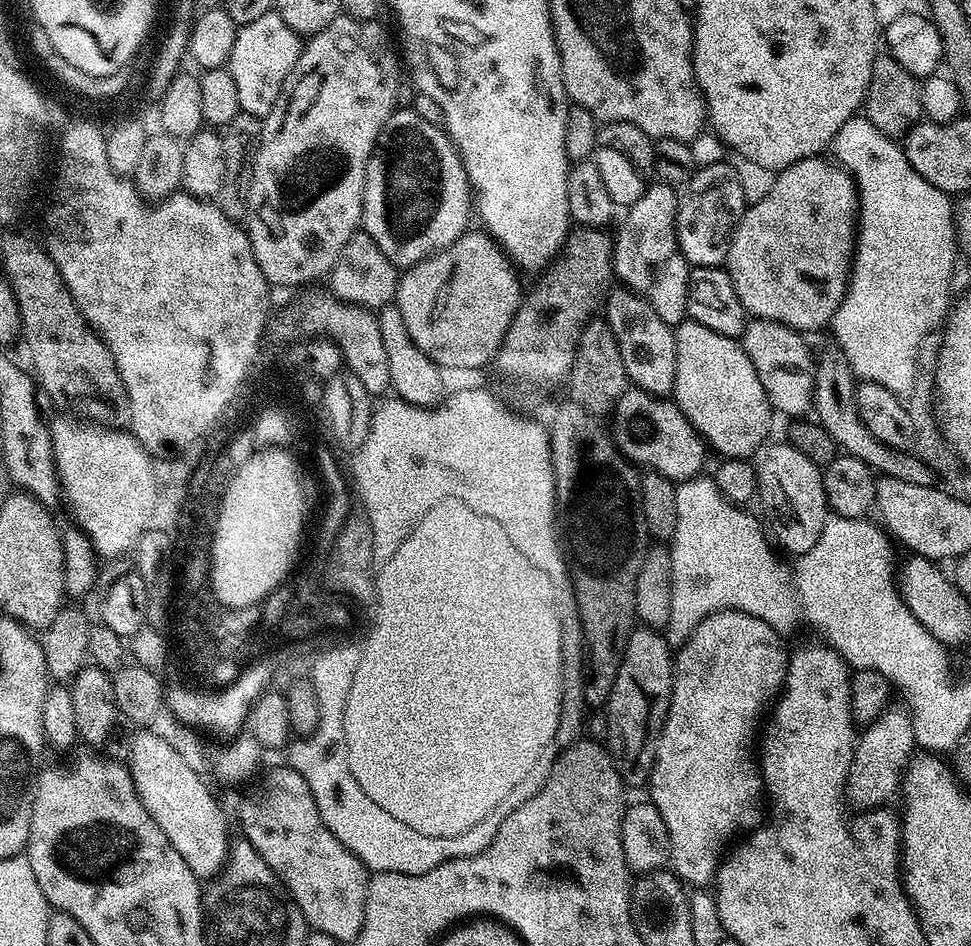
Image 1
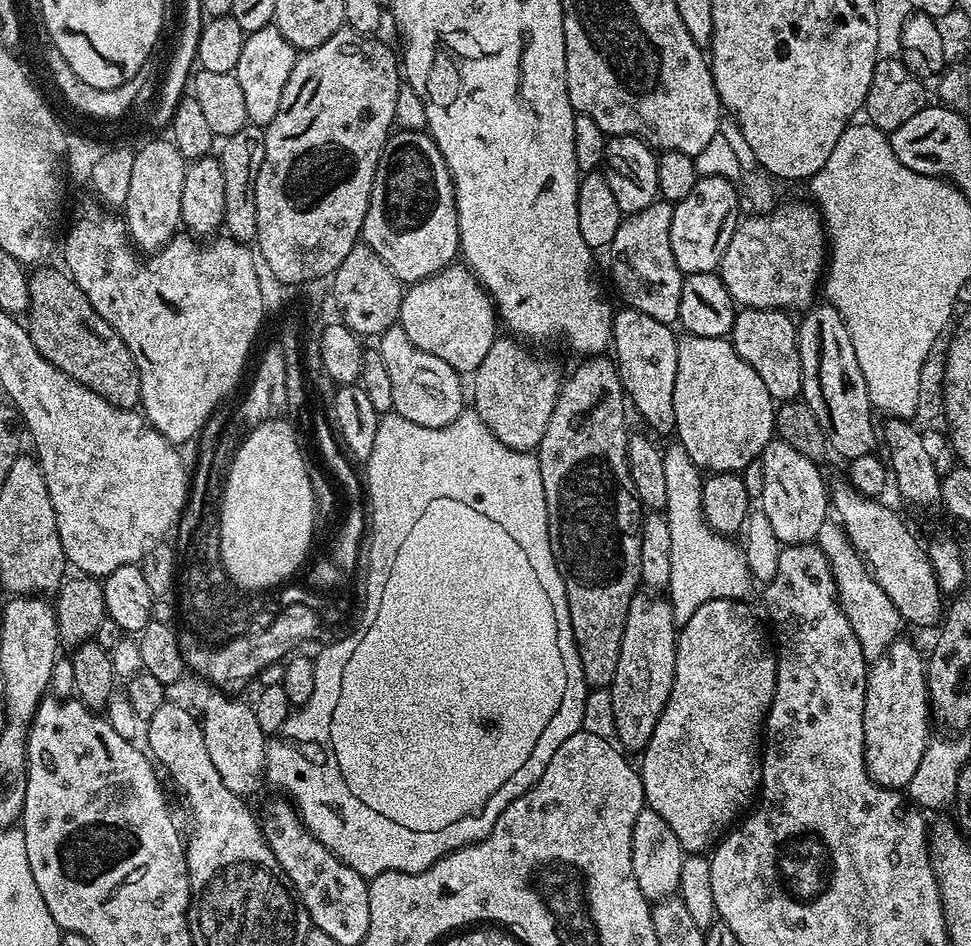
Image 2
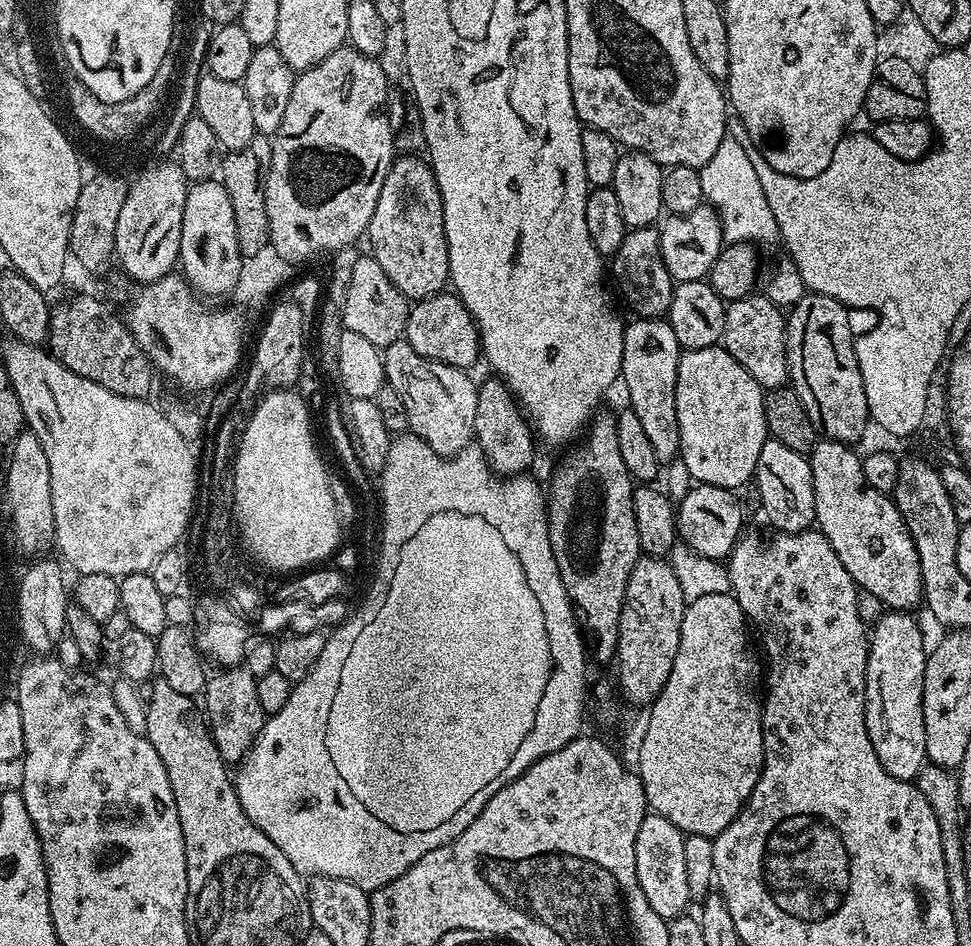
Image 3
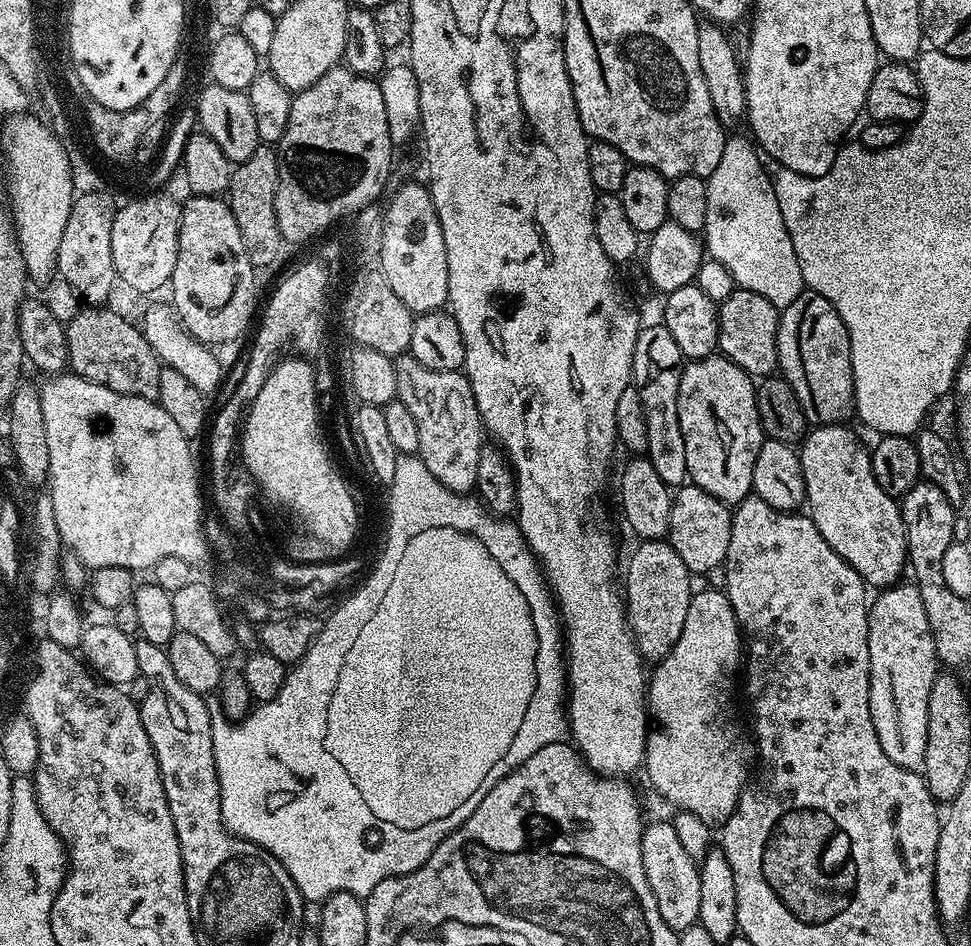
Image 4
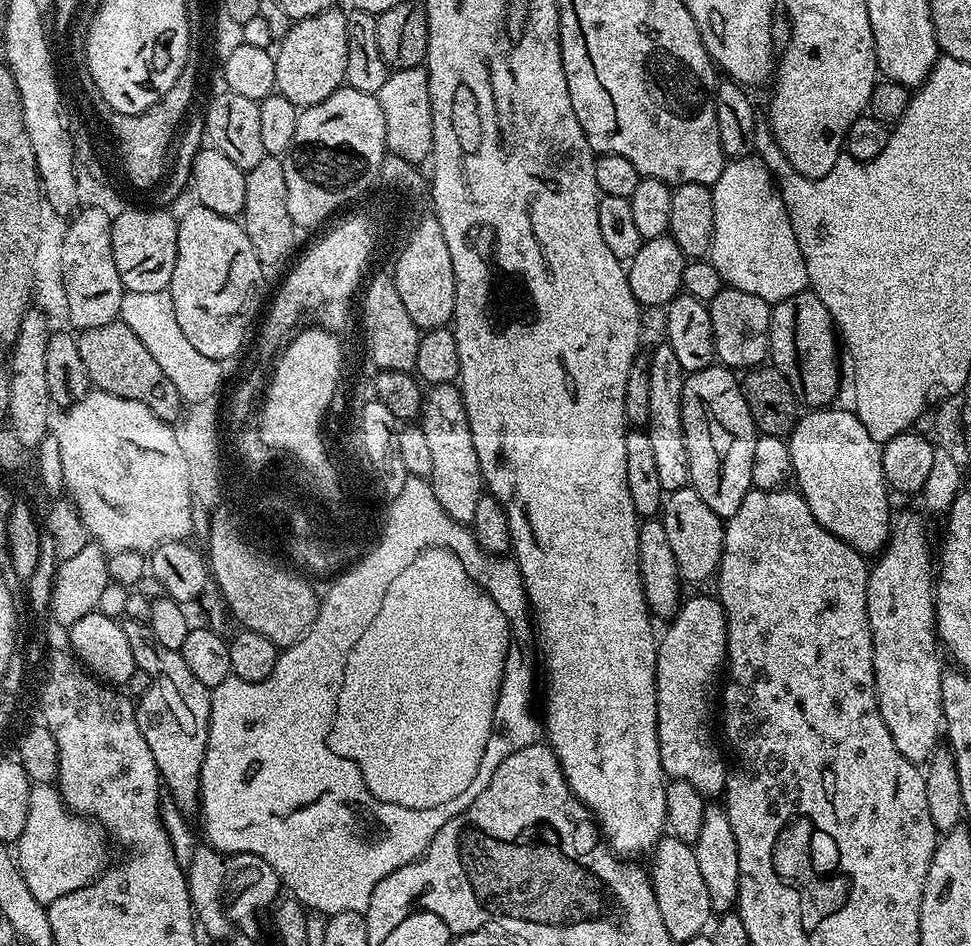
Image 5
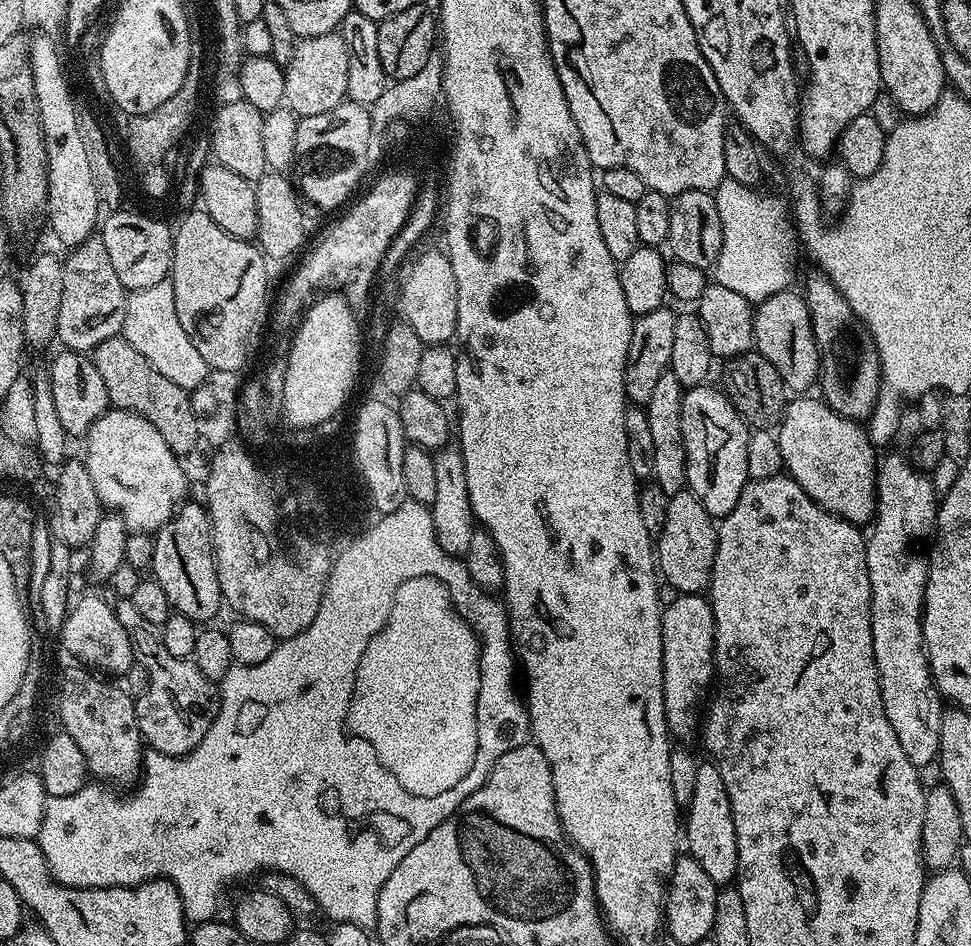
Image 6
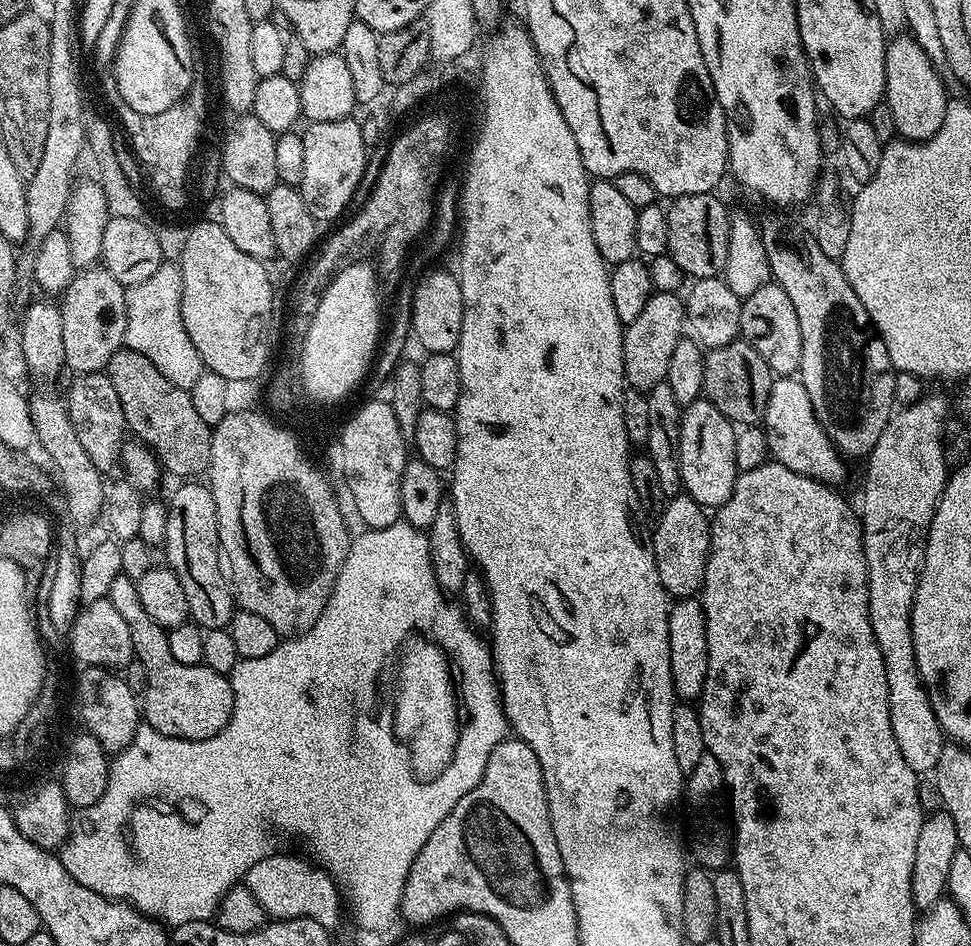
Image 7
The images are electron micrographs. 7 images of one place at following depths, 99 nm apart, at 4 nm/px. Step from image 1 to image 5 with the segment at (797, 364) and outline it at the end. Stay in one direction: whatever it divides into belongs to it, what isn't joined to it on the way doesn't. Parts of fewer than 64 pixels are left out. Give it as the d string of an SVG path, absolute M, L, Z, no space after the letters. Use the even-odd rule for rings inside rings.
M724 286L715 298L707 301L707 306L710 310L710 322L714 326L716 360L723 367L751 370L761 367L769 359L773 305L755 294Z

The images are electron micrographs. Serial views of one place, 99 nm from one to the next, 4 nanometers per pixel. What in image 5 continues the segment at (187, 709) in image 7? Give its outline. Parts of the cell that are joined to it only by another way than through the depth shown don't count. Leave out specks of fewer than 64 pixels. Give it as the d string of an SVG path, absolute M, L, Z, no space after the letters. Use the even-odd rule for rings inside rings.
M137 620L123 621L124 633L130 642L130 654L134 654L134 662L139 671L150 674L152 685L144 696L139 697L135 705L136 721L146 738L146 746L150 746L150 754L154 754L154 762L160 771L163 787L172 795L171 803L179 808L181 813L195 813L200 802L200 771L208 745L208 727L212 717L212 694L206 685L198 682L194 674L186 667L186 662L179 652L166 650L158 638L154 638L152 629L147 624Z

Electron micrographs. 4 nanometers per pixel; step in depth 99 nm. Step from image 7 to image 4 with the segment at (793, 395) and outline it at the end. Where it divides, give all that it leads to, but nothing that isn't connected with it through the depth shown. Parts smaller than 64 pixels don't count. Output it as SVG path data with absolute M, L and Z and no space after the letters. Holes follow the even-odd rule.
M844 424L813 427L798 451L806 482L806 514L818 526L818 534L858 570L869 589L891 588L903 577L904 568L906 572L908 543L899 503L874 478L871 451Z

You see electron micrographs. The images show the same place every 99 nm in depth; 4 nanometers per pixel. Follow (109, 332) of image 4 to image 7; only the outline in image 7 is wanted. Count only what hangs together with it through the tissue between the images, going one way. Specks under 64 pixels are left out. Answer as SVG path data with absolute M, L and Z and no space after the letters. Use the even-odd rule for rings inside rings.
M127 346L120 347L110 358L106 375L118 393L118 402L122 402L127 431L152 451L167 475L169 472L172 476L184 476L180 478L196 478L199 472L207 473L212 428L204 421L205 413L192 401L191 391L174 385L146 355Z

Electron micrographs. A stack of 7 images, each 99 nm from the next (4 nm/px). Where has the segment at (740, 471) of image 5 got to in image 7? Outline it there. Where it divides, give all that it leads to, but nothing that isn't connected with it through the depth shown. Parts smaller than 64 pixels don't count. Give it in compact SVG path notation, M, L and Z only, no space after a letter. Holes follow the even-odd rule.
M701 398L687 405L680 417L680 482L683 491L692 499L700 503L705 510L715 510L723 506L730 498L730 494L736 485L737 471L734 462L734 438L737 429L732 421L718 410L718 406L711 404L706 398Z

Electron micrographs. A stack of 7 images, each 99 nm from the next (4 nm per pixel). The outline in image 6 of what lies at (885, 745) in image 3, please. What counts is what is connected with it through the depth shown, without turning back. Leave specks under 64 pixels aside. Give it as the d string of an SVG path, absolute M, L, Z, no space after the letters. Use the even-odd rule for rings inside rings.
M892 452L885 460L883 457L879 461L876 470L876 514L871 525L872 533L867 533L864 545L872 587L872 645L886 718L890 718L894 734L898 734L898 742L902 750L906 750L906 758L917 766L928 764L931 760L933 763L940 754L942 697L932 681L928 650L924 647L924 587L928 577L928 556L920 549L920 543L933 535L937 507L938 493L932 485L931 475L921 471L907 455L899 456Z

